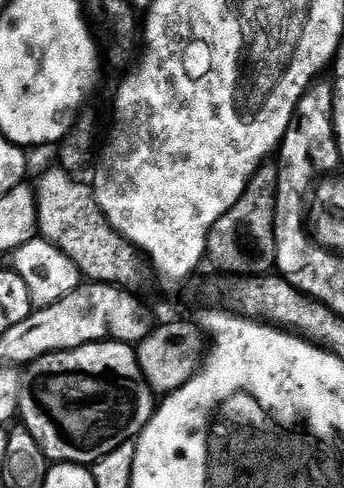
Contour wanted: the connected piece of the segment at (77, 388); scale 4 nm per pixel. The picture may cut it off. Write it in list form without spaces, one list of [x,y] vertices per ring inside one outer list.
[[[106,340],[104,342],[89,342],[86,346],[80,346],[74,350],[54,350],[52,354],[44,354],[42,358],[28,363],[21,374],[21,395],[17,408],[20,421],[25,421],[22,422],[24,430],[31,432],[31,436],[35,436],[35,444],[39,444],[39,448],[43,448],[50,463],[73,462],[77,466],[92,467],[93,463],[103,460],[103,456],[107,456],[107,452],[115,452],[115,448],[133,442],[139,437],[145,425],[153,419],[153,411],[157,409],[158,405],[158,399],[154,395],[151,384],[147,382],[139,368],[136,349],[127,342]]]

